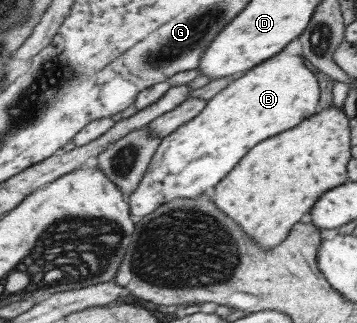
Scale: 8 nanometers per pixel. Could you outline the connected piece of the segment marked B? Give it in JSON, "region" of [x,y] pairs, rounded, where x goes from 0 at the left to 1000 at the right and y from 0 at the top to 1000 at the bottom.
{"region":[[[796,158],[667,232],[667,245],[588,307],[560,359],[454,433],[395,573],[361,607],[367,659],[401,675],[462,625],[499,613],[543,619],[591,594],[717,443],[832,393],[840,375],[880,356],[891,276],[885,238],[857,211],[846,176]]]}

